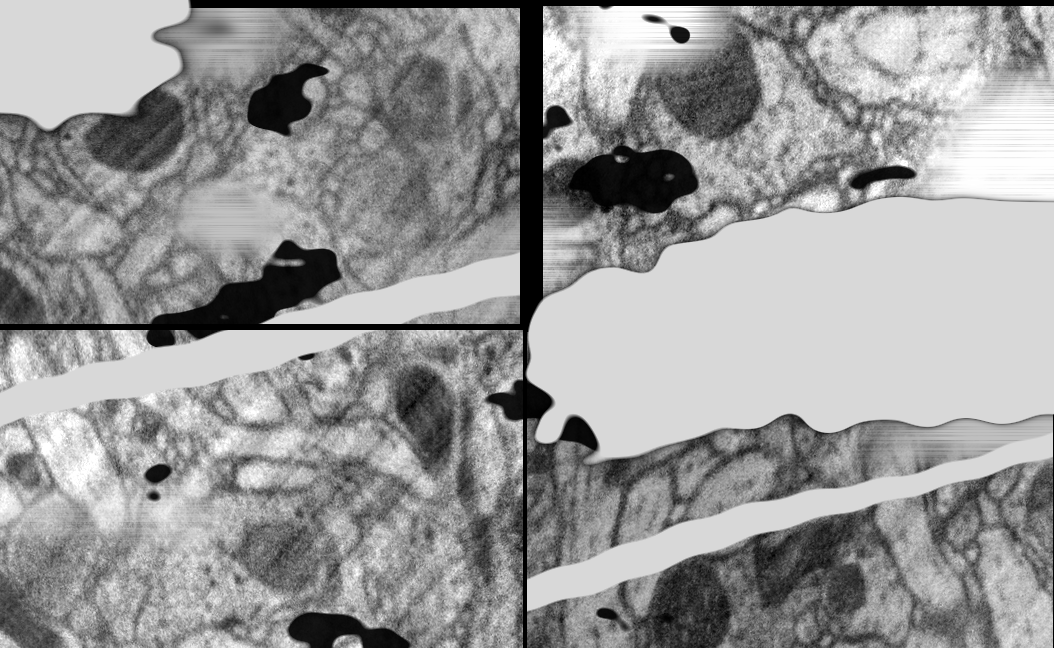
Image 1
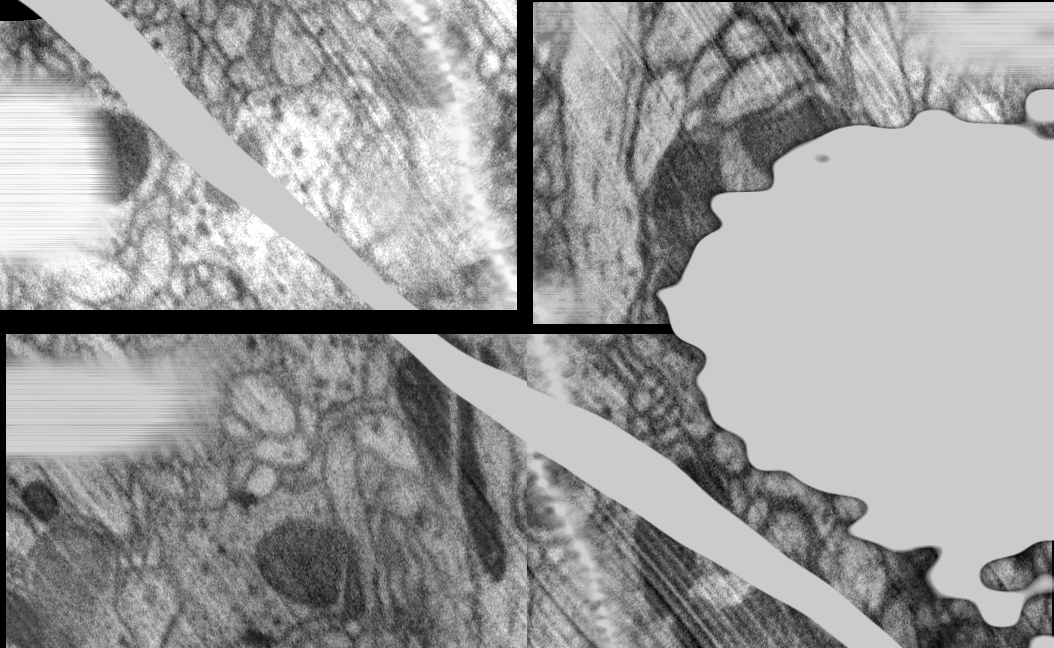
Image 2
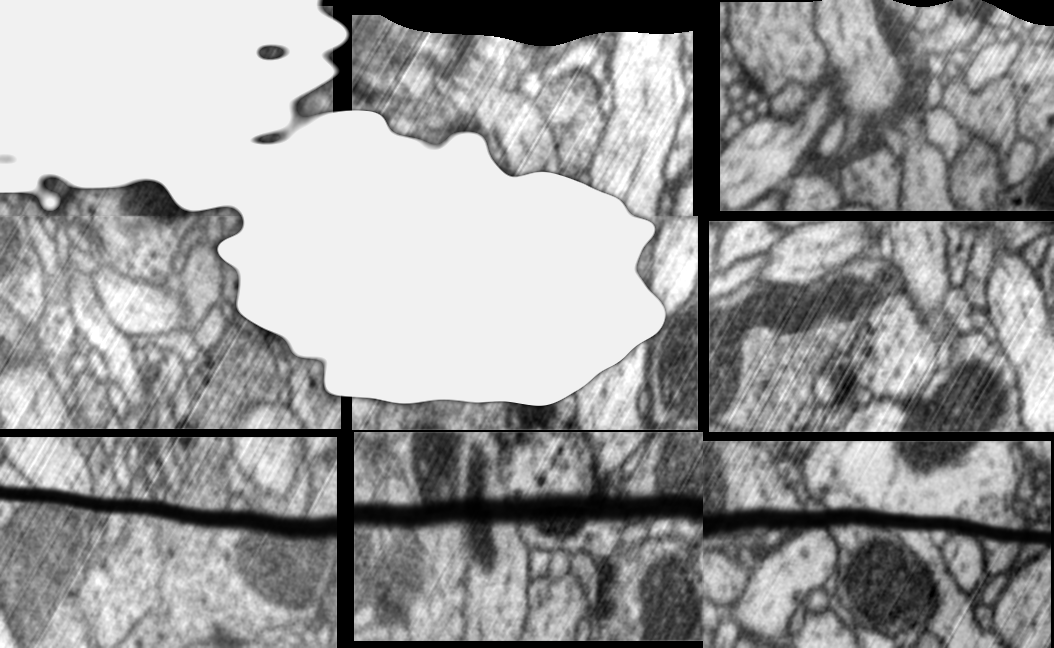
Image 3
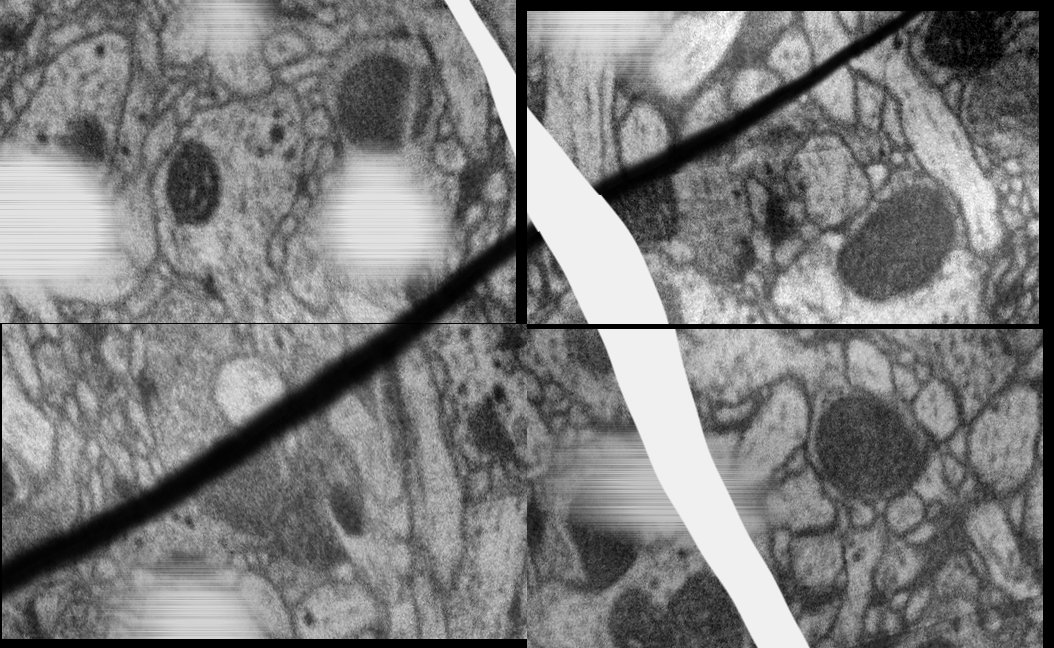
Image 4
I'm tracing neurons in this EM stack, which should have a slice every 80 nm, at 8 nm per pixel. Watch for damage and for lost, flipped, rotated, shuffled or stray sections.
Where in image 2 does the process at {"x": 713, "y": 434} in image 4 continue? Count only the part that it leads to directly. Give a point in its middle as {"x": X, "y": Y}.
{"x": 736, "y": 448}

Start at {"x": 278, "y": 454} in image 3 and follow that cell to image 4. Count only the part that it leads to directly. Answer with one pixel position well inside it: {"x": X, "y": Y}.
{"x": 250, "y": 392}

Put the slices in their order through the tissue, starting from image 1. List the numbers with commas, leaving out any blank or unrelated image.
1, 2, 3, 4

